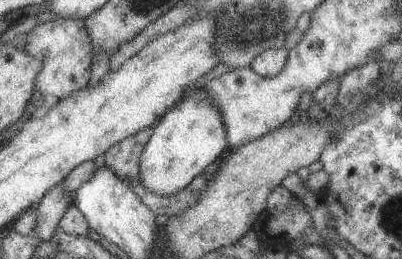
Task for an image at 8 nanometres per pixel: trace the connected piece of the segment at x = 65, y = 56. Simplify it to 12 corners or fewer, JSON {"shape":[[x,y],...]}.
{"shape":[[57,17],[26,35],[40,60],[33,90],[58,100],[88,85],[83,20]]}

